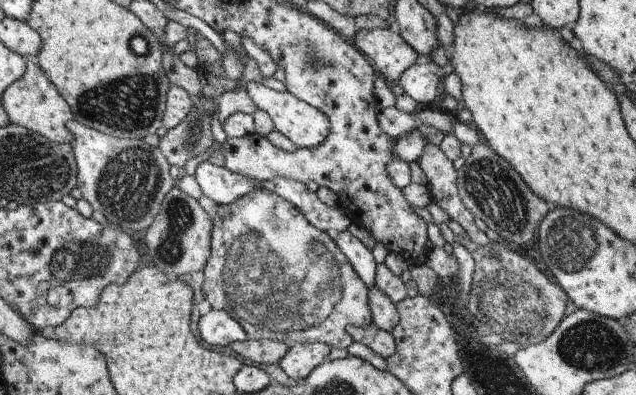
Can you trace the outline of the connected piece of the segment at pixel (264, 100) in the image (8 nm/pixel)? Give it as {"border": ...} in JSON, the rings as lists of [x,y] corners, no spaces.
{"border":[[[249,76],[247,93],[258,109],[266,111],[275,125],[276,133],[288,137],[298,148],[314,148],[325,141],[330,132],[330,119],[320,109],[300,100],[292,93],[277,92],[261,84],[256,76]]]}

